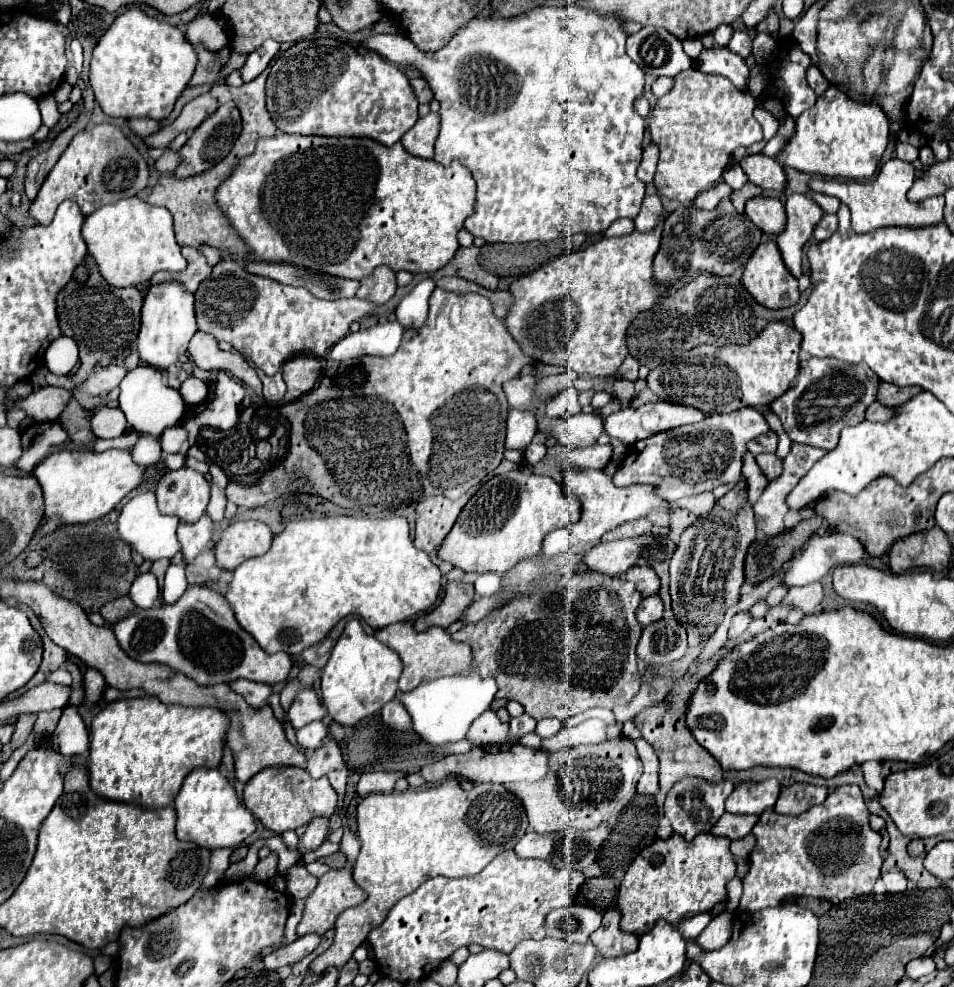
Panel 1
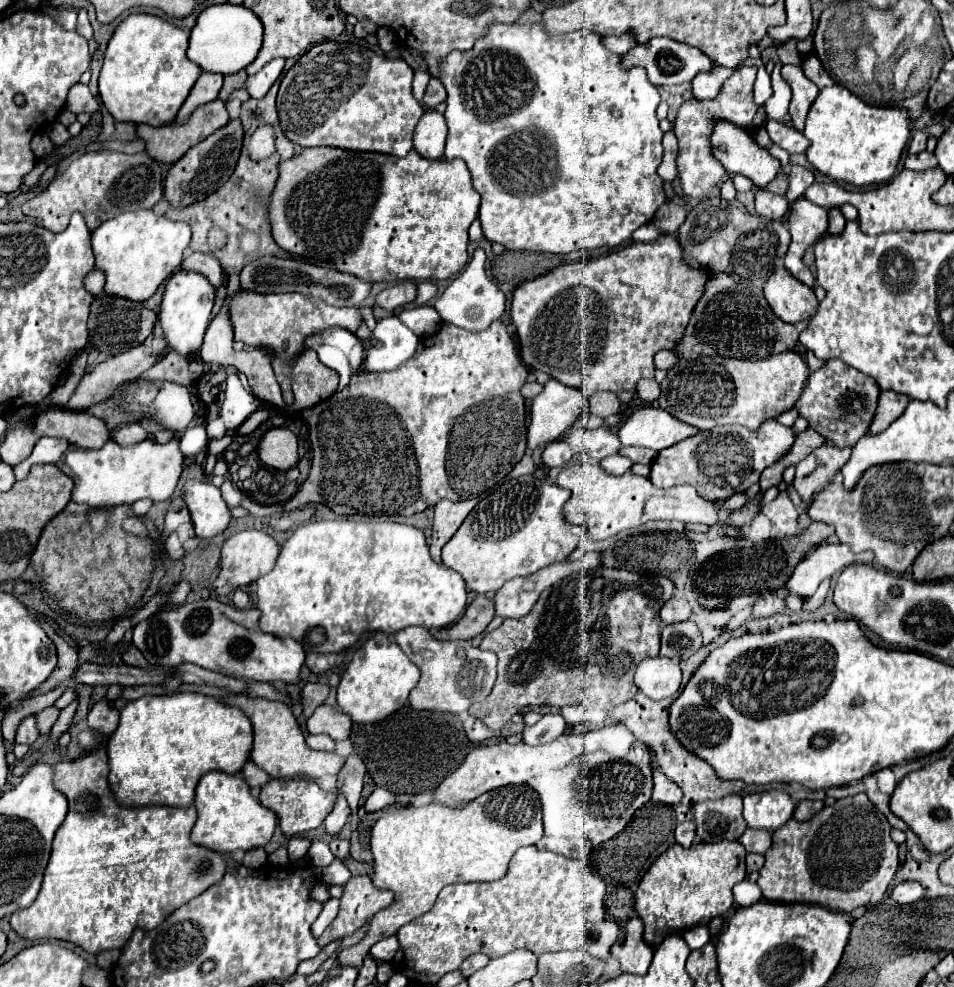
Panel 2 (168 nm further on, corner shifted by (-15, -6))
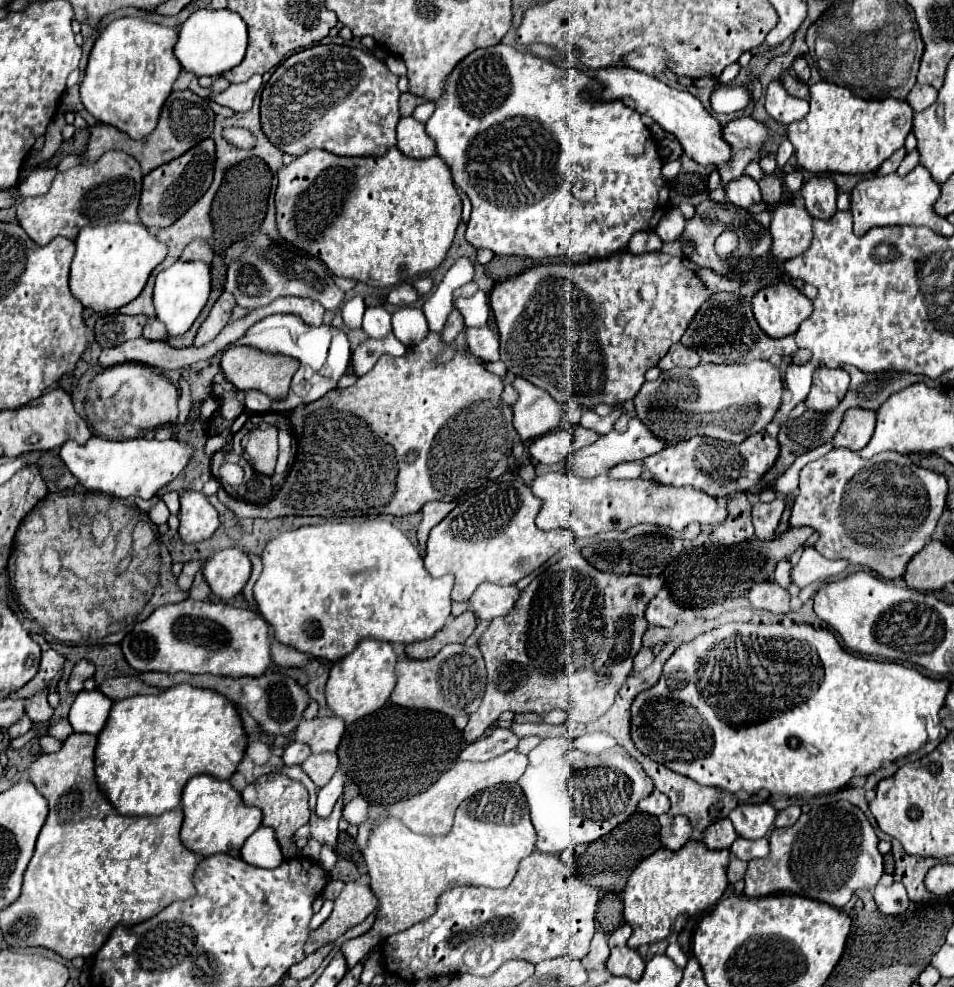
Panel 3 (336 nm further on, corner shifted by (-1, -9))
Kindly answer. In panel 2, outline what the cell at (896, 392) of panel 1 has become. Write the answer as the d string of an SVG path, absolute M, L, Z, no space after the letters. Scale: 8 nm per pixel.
M882 391L878 397L878 407L874 413L874 419L868 427L868 435L878 435L894 419L898 419L904 413L904 407L910 403L910 399L904 399L904 395L896 395L894 391Z

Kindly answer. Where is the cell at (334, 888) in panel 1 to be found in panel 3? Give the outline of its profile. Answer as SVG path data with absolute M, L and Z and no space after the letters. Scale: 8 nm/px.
M348 882L334 900L334 910L330 918L318 930L310 932L304 952L312 954L320 946L334 942L346 930L360 924L376 906L378 898L372 894L370 886L364 886L360 882Z

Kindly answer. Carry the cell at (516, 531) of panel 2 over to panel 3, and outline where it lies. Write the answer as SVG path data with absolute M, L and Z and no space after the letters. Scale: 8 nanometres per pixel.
M522 480L494 482L486 490L460 502L428 536L424 566L432 576L454 576L452 600L466 602L478 584L514 584L542 566L556 552L572 544L570 530L540 530L534 520L542 500Z

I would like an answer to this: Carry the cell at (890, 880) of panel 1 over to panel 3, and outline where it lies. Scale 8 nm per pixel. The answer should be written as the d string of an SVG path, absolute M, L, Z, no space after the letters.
M898 882L890 884L890 886L882 886L878 884L874 888L874 900L878 904L878 910L882 914L902 914L908 908L908 896L906 896L906 888Z

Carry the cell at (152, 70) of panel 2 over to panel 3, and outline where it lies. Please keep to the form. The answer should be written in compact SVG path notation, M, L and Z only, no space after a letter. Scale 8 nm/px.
M118 18L118 20L110 22L104 28L104 32L98 36L98 40L94 42L94 48L88 58L86 76L80 84L80 98L82 98L82 104L86 106L86 110L98 122L116 126L118 130L126 132L134 140L148 136L154 130L154 126L158 124L162 106L164 106L166 98L170 96L172 84L182 70L180 62L172 54L176 38L178 38L178 32L174 28L160 26L160 24L154 24L148 20L140 20L140 18Z

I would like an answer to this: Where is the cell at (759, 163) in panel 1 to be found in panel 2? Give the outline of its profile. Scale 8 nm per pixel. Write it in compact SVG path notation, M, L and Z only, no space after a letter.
M716 119L712 123L712 133L710 133L710 143L712 143L712 153L714 157L720 161L720 165L730 173L730 175L744 175L748 179L752 179L752 183L756 187L766 187L782 169L780 163L770 157L770 153L766 149L762 149L756 139L752 137L752 133L744 127L738 127L726 119Z

